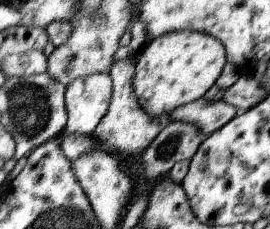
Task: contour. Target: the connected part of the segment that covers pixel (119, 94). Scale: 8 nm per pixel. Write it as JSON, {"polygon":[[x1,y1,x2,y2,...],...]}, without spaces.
{"polygon":[[128,59,114,63,108,72,112,79,112,96,107,113,93,131,92,137,106,149,126,159,133,155,143,155,156,137,169,125,170,114,152,116,140,106,132,86,132,79,136,73,135,64]]}

